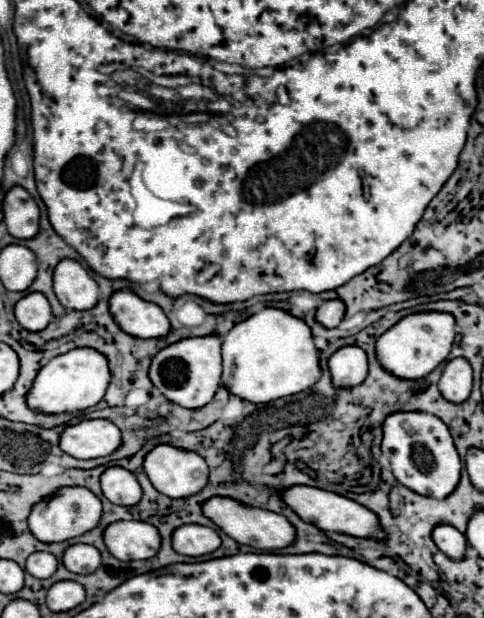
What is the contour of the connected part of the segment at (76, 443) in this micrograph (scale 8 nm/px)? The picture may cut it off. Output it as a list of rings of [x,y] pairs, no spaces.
[[[86,419],[78,425],[68,425],[60,437],[62,451],[76,459],[108,457],[120,445],[120,429],[106,419]]]

